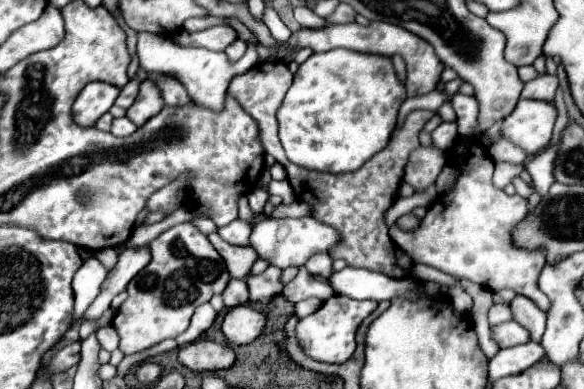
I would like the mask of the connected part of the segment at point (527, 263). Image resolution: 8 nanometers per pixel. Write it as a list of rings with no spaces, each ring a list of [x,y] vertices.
[[[459,140],[455,146],[453,164],[459,168],[459,178],[449,194],[439,196],[421,220],[417,230],[403,231],[397,226],[389,228],[393,242],[411,256],[413,262],[433,266],[445,274],[467,278],[491,290],[511,288],[517,294],[531,298],[541,310],[549,310],[549,298],[539,290],[539,274],[545,266],[541,250],[517,250],[511,240],[511,228],[529,212],[527,200],[509,196],[493,188],[493,162],[485,146],[471,140]]]

